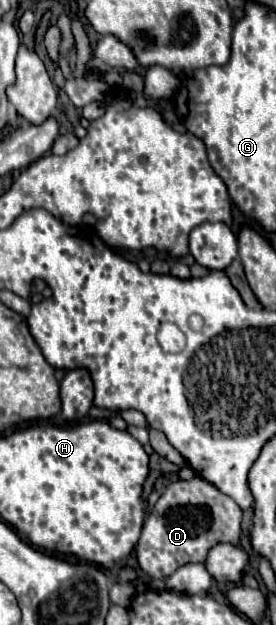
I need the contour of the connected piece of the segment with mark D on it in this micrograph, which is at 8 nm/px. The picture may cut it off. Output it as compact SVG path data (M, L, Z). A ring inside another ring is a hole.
M193 477L191 481L175 481L171 483L163 495L157 499L153 511L147 515L139 543L135 547L139 567L149 575L159 579L169 577L179 561L187 563L203 563L207 551L223 541L239 541L241 539L241 509L227 495L219 493L211 483L201 477Z

